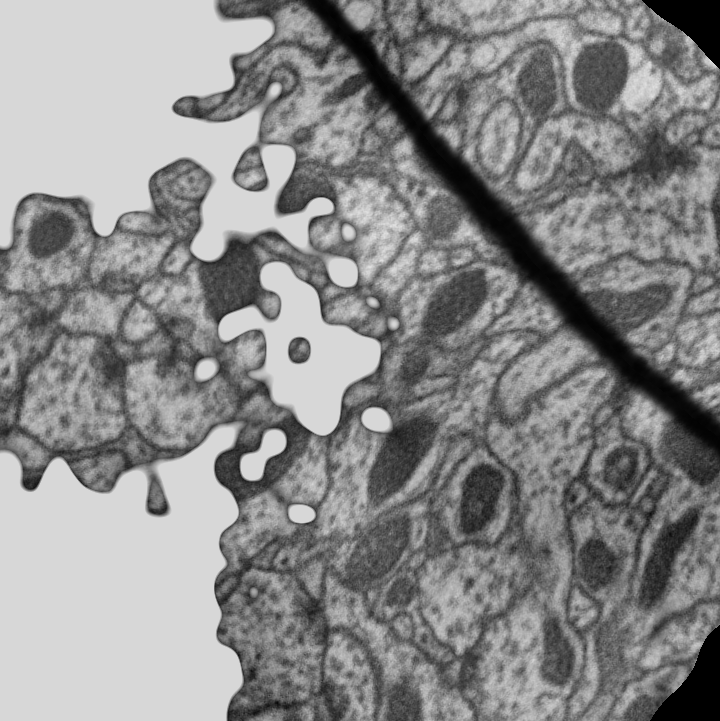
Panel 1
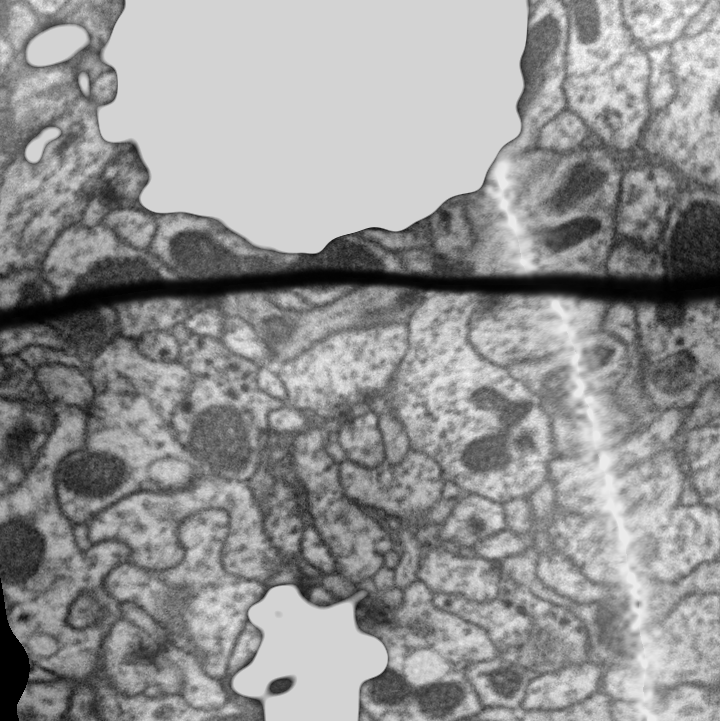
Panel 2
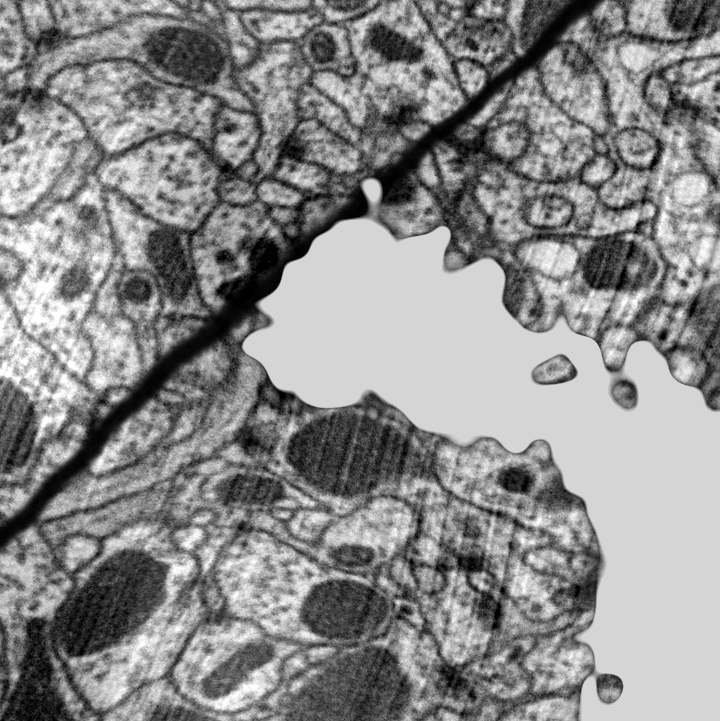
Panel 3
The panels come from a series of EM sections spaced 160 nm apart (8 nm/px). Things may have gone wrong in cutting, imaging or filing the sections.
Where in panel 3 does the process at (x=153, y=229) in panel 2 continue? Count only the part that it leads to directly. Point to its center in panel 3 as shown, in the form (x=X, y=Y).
(x=550, y=560)

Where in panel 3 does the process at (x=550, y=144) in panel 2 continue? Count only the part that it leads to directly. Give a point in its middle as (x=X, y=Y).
(x=77, y=551)

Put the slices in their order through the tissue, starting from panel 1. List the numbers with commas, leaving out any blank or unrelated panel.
1, 3, 2

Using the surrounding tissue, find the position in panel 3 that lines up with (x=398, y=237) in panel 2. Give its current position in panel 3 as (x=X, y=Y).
(x=290, y=495)

